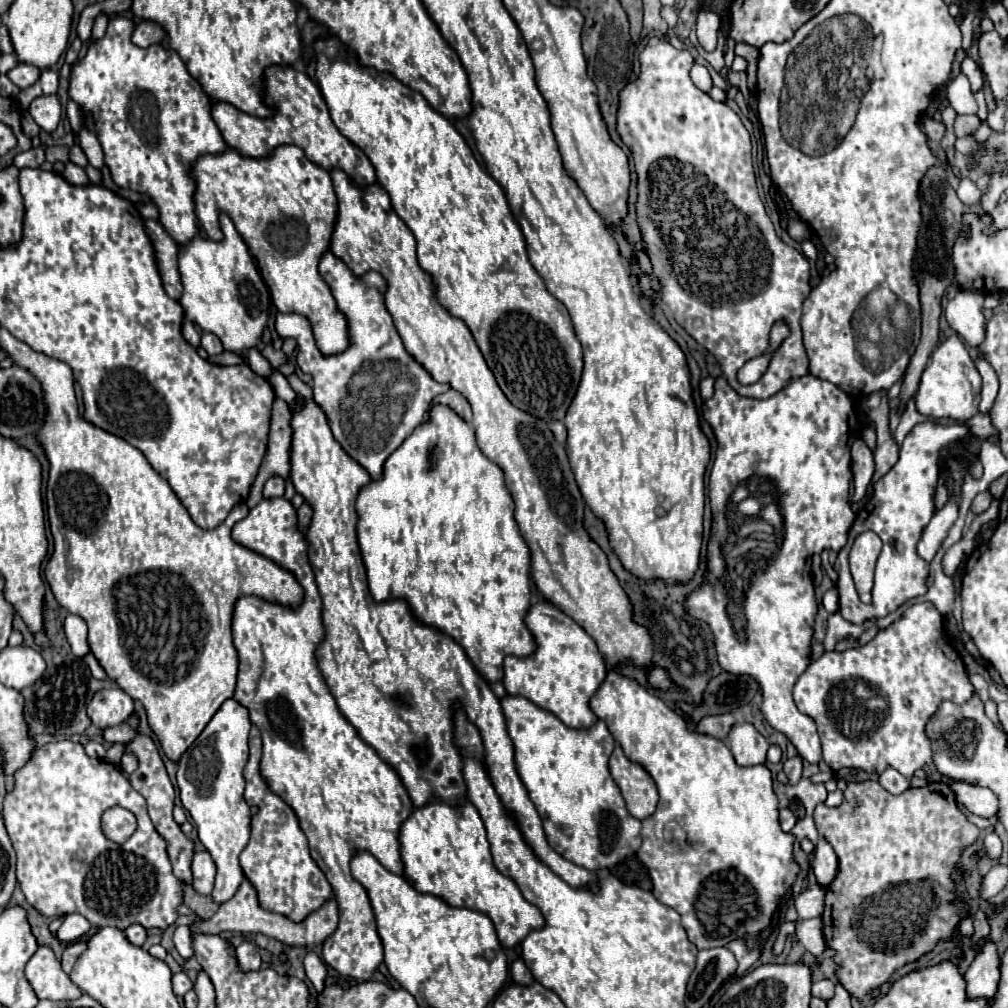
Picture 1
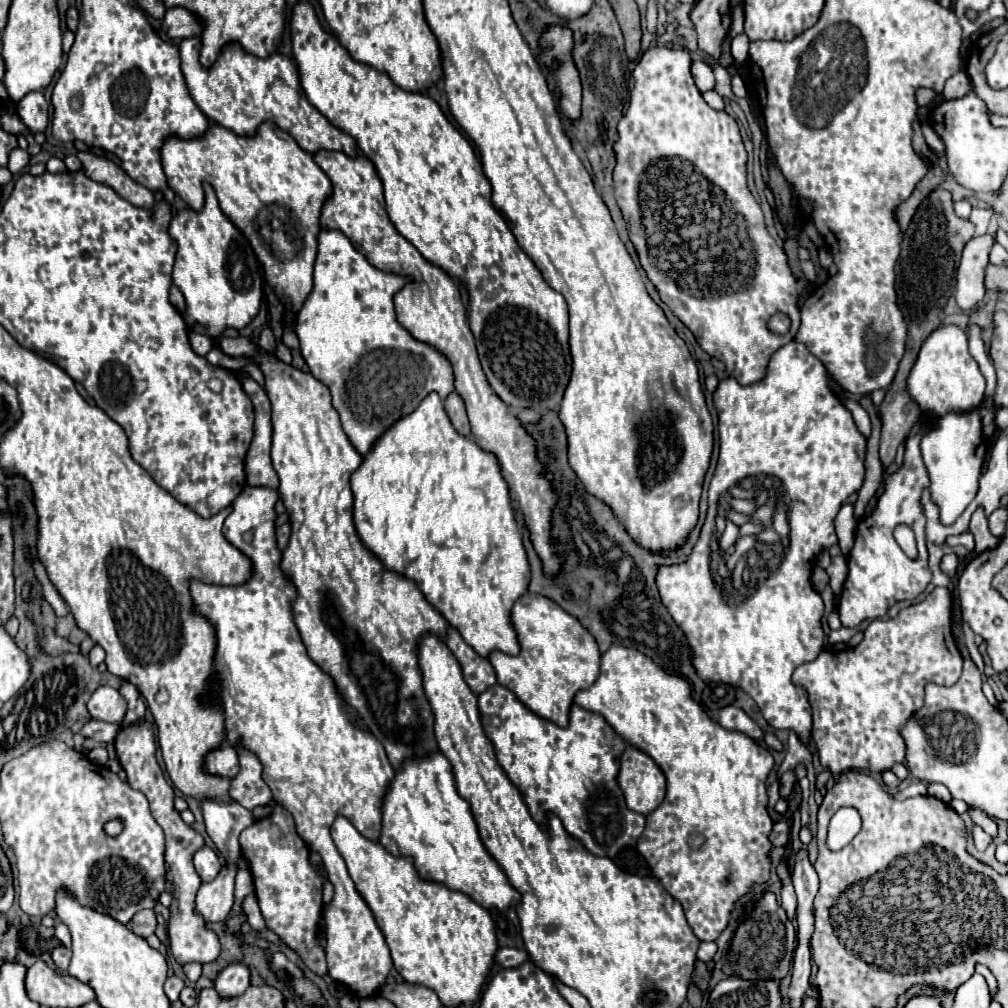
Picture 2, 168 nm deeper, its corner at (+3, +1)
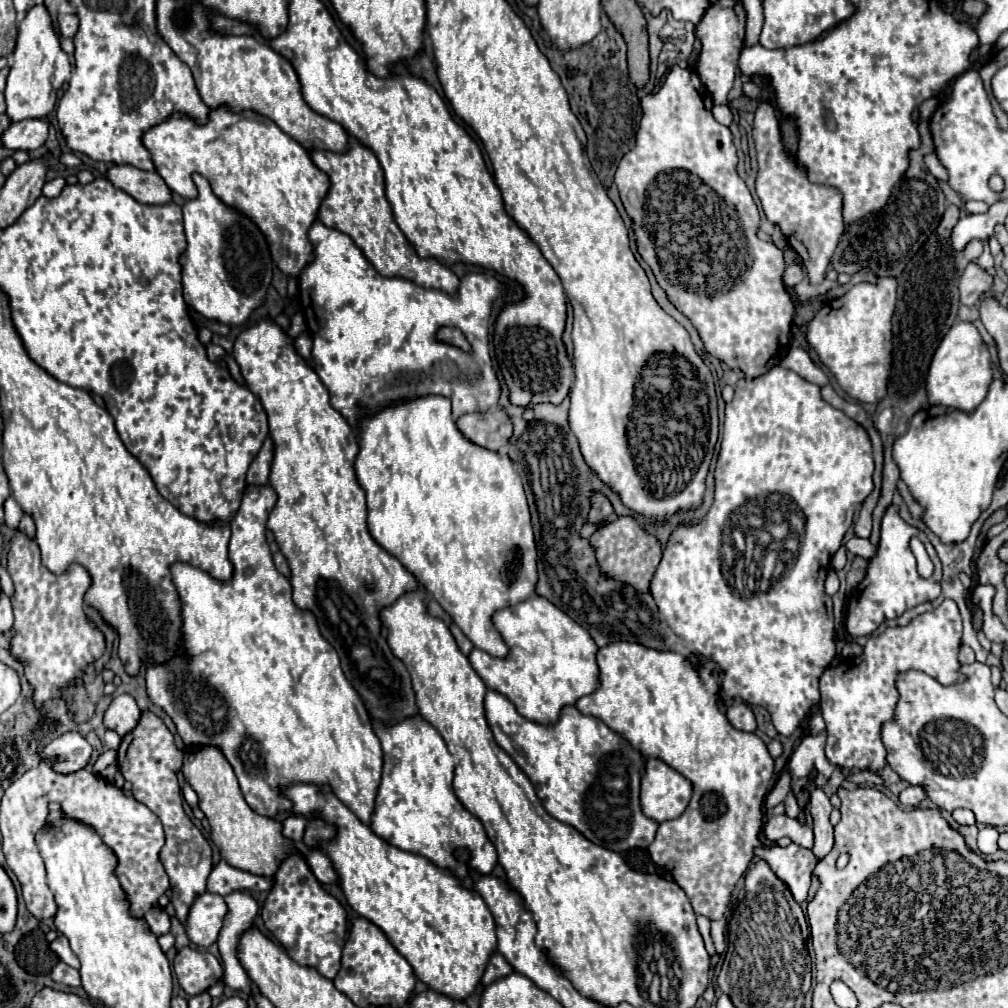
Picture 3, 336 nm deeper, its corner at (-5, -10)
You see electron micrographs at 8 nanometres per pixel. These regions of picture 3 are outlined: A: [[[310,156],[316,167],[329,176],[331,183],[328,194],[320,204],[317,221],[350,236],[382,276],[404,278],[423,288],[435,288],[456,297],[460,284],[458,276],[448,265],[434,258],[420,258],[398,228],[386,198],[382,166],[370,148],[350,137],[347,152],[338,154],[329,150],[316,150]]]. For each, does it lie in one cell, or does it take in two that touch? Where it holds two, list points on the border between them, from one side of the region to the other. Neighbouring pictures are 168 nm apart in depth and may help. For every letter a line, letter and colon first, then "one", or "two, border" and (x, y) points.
A: one

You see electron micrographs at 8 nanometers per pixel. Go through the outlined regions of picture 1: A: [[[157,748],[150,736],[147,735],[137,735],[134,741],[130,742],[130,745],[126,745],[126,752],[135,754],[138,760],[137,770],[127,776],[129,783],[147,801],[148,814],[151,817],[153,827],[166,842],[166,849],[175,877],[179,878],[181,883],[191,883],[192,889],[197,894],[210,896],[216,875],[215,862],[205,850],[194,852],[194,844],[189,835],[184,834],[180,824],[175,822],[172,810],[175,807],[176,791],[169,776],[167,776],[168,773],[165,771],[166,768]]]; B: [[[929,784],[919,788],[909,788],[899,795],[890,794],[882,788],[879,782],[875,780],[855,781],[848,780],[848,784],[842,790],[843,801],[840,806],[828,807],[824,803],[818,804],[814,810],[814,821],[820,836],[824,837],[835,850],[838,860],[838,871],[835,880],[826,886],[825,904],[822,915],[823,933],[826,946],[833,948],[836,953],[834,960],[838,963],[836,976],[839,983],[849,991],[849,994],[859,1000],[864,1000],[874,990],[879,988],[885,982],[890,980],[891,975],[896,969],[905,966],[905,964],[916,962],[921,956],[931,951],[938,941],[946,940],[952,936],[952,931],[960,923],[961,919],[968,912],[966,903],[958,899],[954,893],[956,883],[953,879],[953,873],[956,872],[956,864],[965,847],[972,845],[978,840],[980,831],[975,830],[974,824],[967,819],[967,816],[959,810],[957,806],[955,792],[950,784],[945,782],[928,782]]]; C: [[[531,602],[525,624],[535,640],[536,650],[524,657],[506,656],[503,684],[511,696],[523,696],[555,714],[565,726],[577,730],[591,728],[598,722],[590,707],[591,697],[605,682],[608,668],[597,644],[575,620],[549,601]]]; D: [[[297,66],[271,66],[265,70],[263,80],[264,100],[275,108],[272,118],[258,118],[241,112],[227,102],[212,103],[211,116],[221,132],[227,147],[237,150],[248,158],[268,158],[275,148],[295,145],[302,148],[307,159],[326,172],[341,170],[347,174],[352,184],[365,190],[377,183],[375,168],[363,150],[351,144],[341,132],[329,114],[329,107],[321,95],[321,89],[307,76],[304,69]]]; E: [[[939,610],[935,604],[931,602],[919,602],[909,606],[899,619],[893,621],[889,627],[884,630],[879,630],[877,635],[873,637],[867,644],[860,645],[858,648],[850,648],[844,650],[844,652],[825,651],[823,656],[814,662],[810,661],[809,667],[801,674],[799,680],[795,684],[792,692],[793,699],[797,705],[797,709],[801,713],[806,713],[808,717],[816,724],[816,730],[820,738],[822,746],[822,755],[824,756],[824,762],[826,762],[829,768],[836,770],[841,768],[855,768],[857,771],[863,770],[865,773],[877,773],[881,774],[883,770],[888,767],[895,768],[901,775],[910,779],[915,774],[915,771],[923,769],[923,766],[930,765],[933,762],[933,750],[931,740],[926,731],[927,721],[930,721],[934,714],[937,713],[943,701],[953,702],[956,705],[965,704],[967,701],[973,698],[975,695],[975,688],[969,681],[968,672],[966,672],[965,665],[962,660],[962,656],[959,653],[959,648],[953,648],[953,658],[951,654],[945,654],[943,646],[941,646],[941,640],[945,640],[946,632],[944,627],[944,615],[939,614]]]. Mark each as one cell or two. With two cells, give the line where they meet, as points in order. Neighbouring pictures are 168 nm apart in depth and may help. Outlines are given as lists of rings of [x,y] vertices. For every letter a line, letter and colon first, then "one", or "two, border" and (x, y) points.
A: two, border (194, 852), (191, 855), (190, 862), (191, 883)
B: one
C: one
D: one
E: one

